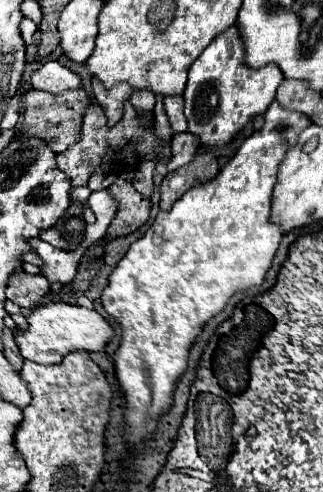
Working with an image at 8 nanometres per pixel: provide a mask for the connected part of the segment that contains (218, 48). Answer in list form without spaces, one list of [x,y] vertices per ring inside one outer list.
[[[232,25],[228,31],[218,35],[190,67],[184,91],[188,131],[198,137],[200,147],[208,149],[228,145],[246,127],[252,115],[266,113],[282,81],[284,75],[276,65],[266,65],[262,69],[250,69],[244,65],[244,43],[238,27]]]

